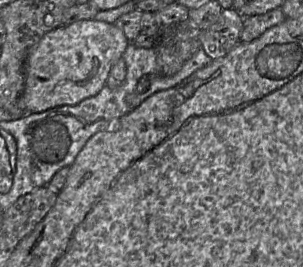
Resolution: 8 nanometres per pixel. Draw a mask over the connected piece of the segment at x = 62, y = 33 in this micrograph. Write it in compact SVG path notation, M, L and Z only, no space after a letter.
M81 20L62 25L47 32L39 42L31 48L25 61L25 86L19 107L27 114L44 112L64 105L75 105L82 100L95 96L106 85L112 66L123 56L130 41L115 24Z

